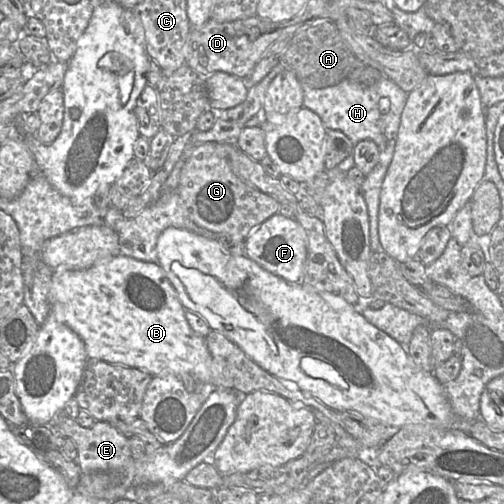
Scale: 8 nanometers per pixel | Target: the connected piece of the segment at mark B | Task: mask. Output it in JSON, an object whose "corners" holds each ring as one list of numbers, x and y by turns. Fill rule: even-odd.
{"corners":[[119,254,86,269,54,271,52,273,50,286,50,311,51,310,54,312,57,320,65,323,82,339,88,359,101,360,114,365,137,368,152,376,164,374,179,376,184,373,189,373,200,383,211,383,212,358,206,347,204,337,198,336,190,328,184,315,185,309,183,305,179,301,175,290,167,279,164,271,157,263,144,262]]}

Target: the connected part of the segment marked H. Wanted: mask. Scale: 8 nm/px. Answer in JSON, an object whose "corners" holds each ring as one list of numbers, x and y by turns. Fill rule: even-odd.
{"corners":[[384,76,372,85,364,85,349,79,327,88,313,88,302,83,303,107,315,112,326,129,343,132,354,144,362,140,372,140,379,148,379,160,374,169,365,176,360,192,367,205,369,215,369,236,371,250,383,251,379,241,378,215,380,192,383,180,393,159,401,115,406,104,405,92,391,79]]}

